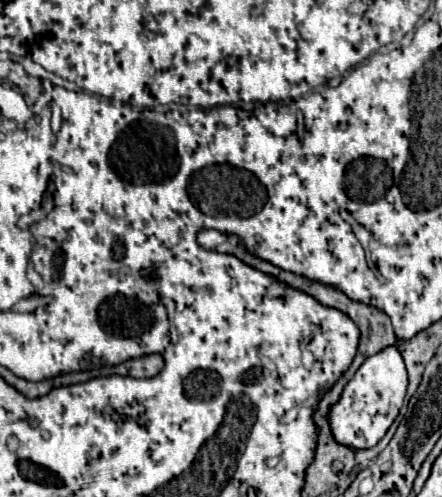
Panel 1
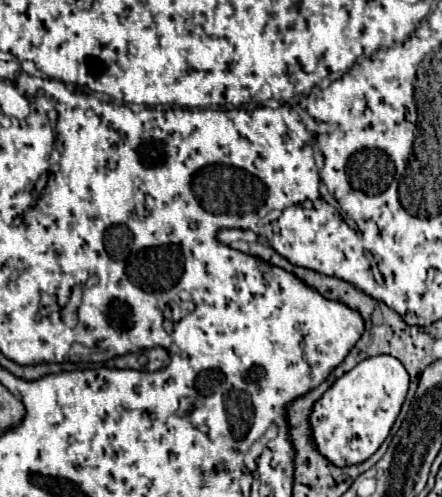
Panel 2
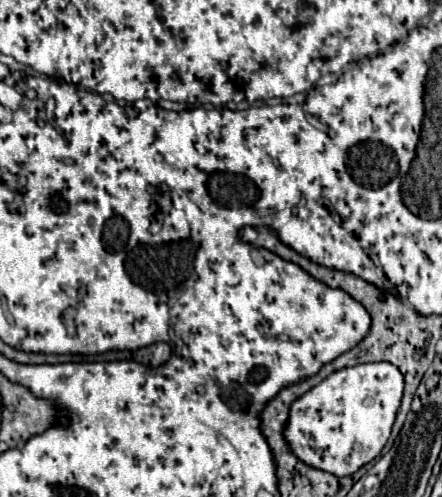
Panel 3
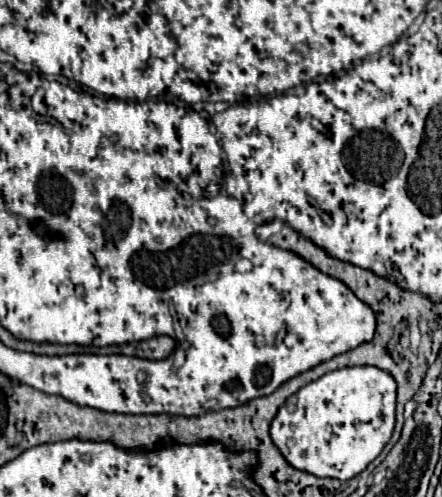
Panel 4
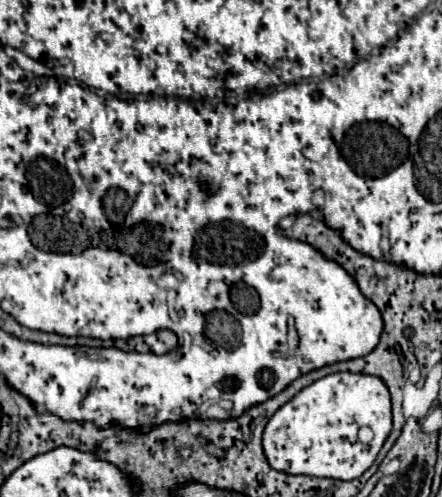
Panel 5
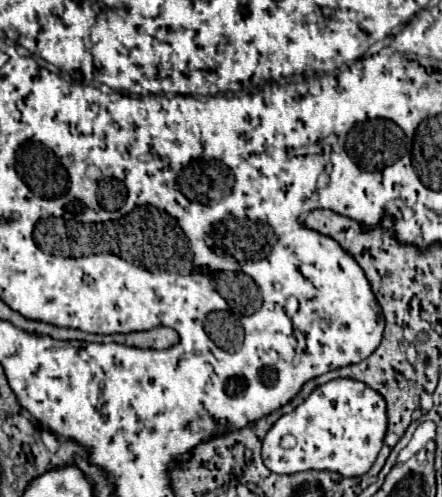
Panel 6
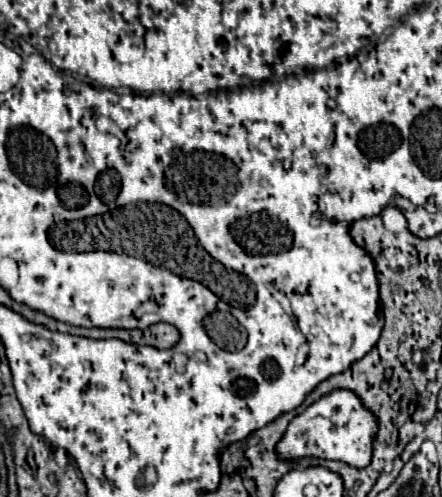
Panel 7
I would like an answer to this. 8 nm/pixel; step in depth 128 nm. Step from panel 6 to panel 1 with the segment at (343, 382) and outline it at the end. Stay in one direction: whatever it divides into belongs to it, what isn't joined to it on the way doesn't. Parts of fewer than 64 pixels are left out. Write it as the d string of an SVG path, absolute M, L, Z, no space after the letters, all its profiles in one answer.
M388 346L376 356L366 358L366 362L358 368L354 378L344 388L340 402L334 404L330 410L334 438L350 448L376 446L384 438L384 434L388 432L388 428L392 426L402 408L406 386L406 366L396 346Z

